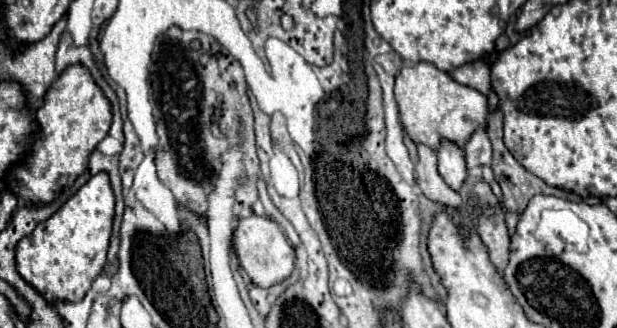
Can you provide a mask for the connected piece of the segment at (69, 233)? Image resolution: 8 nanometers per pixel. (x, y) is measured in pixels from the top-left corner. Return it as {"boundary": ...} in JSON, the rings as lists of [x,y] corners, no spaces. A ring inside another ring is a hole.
{"boundary":[[[98,172],[72,198],[68,198],[56,214],[40,222],[32,234],[18,242],[16,266],[20,276],[50,302],[80,302],[106,264],[112,220],[114,192],[110,178],[106,172]]]}

